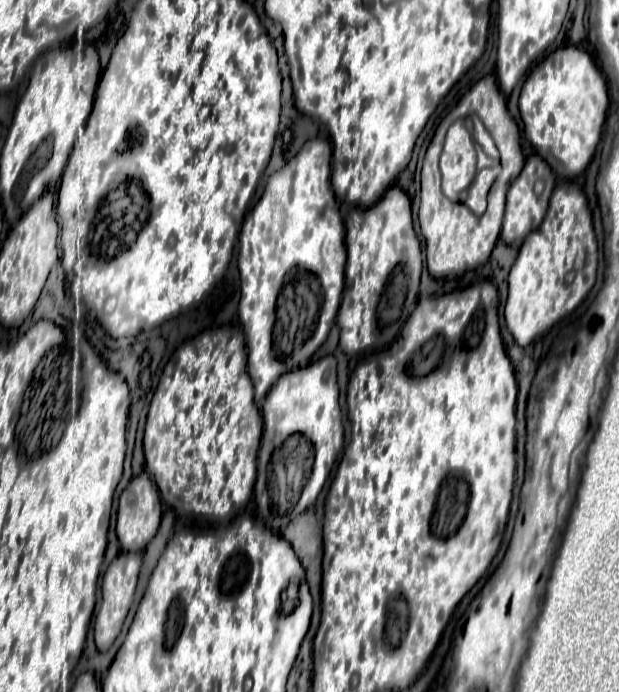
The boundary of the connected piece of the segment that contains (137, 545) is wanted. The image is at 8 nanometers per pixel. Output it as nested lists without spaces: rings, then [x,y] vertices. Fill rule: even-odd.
[[[141,472],[127,484],[127,488],[119,496],[117,538],[119,538],[121,548],[129,550],[129,552],[141,552],[145,548],[145,544],[155,536],[155,532],[159,528],[159,520],[161,520],[161,502],[159,502],[157,488],[151,482],[151,478],[145,472]]]

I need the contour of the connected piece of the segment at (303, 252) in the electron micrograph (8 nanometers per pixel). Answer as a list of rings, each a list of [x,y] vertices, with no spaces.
[[[315,136],[315,138],[307,140],[301,146],[301,150],[291,160],[287,160],[283,164],[283,168],[279,168],[277,172],[271,174],[271,178],[265,184],[263,196],[253,206],[253,210],[245,214],[241,230],[239,230],[239,256],[237,256],[239,272],[241,272],[239,320],[241,320],[243,332],[245,332],[247,370],[253,380],[253,386],[255,386],[257,402],[261,402],[267,396],[269,388],[275,384],[275,380],[283,372],[293,368],[293,366],[287,366],[285,362],[277,360],[277,356],[273,354],[273,336],[271,336],[273,322],[275,322],[275,300],[283,286],[283,278],[289,274],[289,270],[295,266],[311,270],[321,280],[321,286],[325,290],[323,314],[337,314],[337,310],[339,310],[341,292],[345,286],[343,270],[345,270],[345,260],[347,260],[345,242],[343,242],[345,226],[343,226],[343,218],[341,218],[331,182],[329,182],[329,190],[327,190],[327,176],[331,176],[331,146],[321,136]]]

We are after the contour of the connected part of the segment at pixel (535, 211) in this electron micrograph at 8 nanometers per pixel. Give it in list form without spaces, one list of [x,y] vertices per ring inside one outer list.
[[[529,154],[525,160],[525,166],[521,170],[521,174],[509,184],[507,190],[507,204],[505,204],[505,218],[503,218],[503,230],[501,230],[501,238],[507,244],[521,244],[523,238],[539,228],[545,212],[547,212],[547,202],[551,196],[551,190],[555,188],[555,174],[553,170],[549,170],[549,166],[545,166],[545,162],[541,162],[541,158],[537,158],[537,154]]]

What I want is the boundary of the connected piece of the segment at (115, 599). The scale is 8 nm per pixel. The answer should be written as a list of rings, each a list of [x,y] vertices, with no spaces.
[[[121,552],[107,568],[105,576],[103,576],[103,584],[101,584],[101,608],[97,612],[97,620],[95,620],[95,644],[99,650],[107,650],[113,640],[117,638],[123,620],[127,616],[127,610],[133,602],[133,594],[135,594],[135,586],[137,586],[137,574],[141,568],[141,554],[129,554],[129,552]]]

